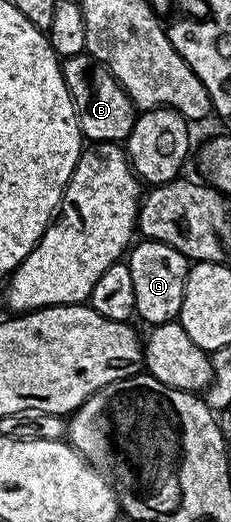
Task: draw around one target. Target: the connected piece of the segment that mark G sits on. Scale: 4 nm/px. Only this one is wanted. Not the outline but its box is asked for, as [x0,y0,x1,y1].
[127,238,191,326]

